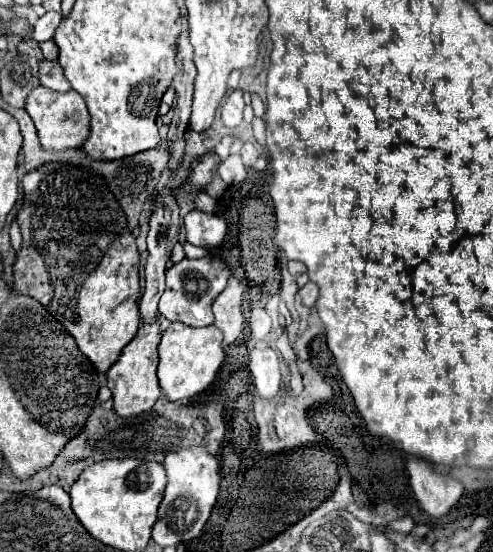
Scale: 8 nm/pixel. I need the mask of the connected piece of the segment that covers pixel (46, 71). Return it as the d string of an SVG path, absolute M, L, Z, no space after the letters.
M41 61L39 63L39 83L53 91L69 91L71 85L63 75L59 61Z

